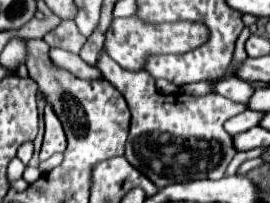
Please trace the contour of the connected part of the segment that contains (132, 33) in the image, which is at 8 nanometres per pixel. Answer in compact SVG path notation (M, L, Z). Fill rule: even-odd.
M123 17L113 20L110 28L106 32L106 43L104 49L106 53L124 69L130 71L142 71L146 57L154 53L186 53L192 51L208 39L208 29L200 23L162 23L162 25L148 25L142 23L136 17Z

